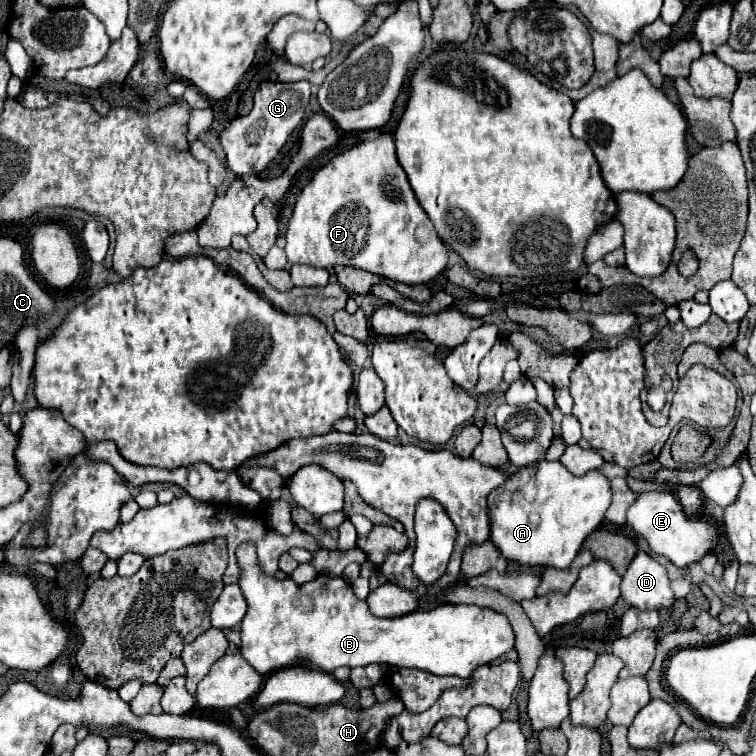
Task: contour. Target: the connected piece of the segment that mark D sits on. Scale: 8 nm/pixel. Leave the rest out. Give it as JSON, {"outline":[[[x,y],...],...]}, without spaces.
{"outline":[[[637,551],[629,563],[621,581],[621,597],[639,611],[671,607],[675,599],[665,567],[645,551]]]}

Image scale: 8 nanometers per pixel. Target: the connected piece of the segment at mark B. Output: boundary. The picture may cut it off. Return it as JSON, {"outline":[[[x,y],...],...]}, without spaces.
{"outline":[[[241,545],[237,549],[237,561],[241,567],[241,593],[247,601],[247,613],[241,621],[241,655],[261,675],[287,669],[287,667],[309,667],[321,673],[333,673],[337,667],[363,667],[369,663],[385,663],[393,667],[413,667],[433,675],[457,675],[471,677],[475,669],[493,663],[501,655],[515,647],[515,631],[503,613],[477,605],[453,605],[445,603],[431,611],[413,611],[401,617],[379,619],[371,615],[367,603],[357,599],[353,587],[341,577],[317,575],[309,583],[295,583],[291,577],[279,581],[263,577],[257,567],[257,555],[253,545]]]}

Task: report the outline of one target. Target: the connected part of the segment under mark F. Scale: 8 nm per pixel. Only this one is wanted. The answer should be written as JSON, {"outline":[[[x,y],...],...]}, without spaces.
{"outline":[[[381,133],[377,139],[369,139],[333,157],[313,175],[313,179],[297,197],[285,239],[285,253],[291,263],[303,263],[323,269],[331,269],[335,265],[353,265],[407,285],[427,283],[437,277],[447,265],[447,249],[437,237],[431,219],[419,205],[409,185],[407,173],[399,165],[395,141],[389,133]]]}

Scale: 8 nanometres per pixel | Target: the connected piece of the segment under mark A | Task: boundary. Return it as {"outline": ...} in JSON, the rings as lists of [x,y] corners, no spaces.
{"outline":[[[539,461],[529,467],[523,467],[509,475],[503,487],[491,491],[489,495],[489,515],[491,515],[491,535],[489,541],[499,549],[507,561],[515,561],[525,567],[555,567],[565,569],[575,559],[585,537],[597,529],[603,521],[603,515],[611,503],[611,487],[605,475],[599,471],[589,471],[583,477],[571,475],[559,461]]]}

